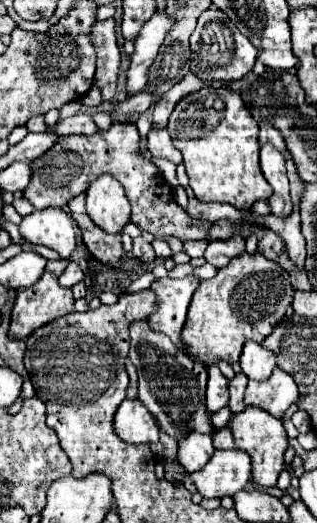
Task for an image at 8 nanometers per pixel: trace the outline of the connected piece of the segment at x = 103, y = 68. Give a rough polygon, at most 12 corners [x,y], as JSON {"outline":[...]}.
{"outline":[[115,19],[97,21],[91,41],[97,51],[95,85],[117,81],[119,47]]}

